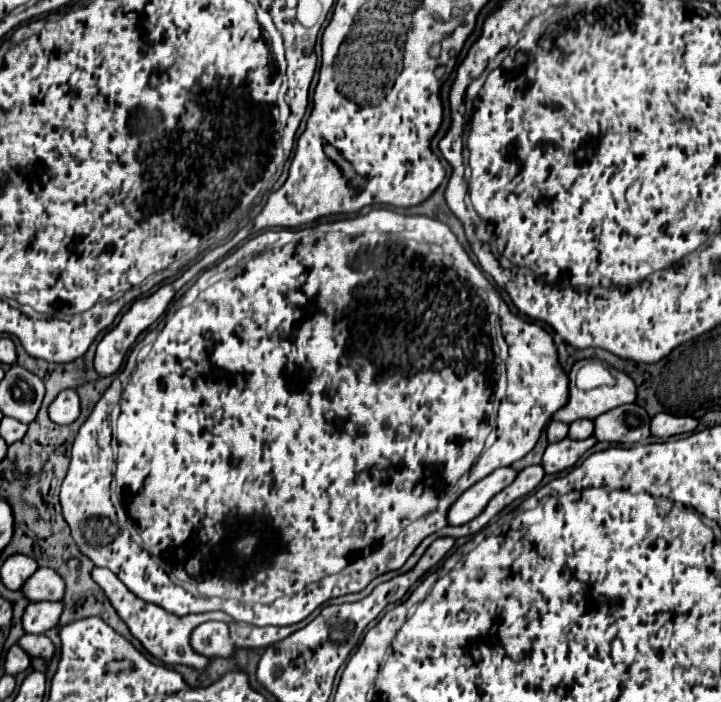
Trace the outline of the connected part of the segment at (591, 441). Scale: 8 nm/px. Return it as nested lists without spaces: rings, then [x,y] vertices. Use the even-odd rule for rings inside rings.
[[[594,436],[586,438],[586,440],[570,440],[564,438],[560,442],[554,442],[546,448],[544,452],[544,460],[542,466],[548,474],[558,474],[564,472],[568,468],[572,468],[586,450],[590,450],[598,440]]]

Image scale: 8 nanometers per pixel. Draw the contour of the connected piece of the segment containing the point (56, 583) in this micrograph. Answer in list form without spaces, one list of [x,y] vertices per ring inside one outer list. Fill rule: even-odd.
[[[38,568],[32,578],[24,584],[22,592],[32,600],[62,600],[64,598],[64,580],[52,568]]]

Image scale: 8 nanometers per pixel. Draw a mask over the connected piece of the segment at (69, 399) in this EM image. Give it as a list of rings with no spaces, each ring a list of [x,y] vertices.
[[[64,390],[50,406],[50,418],[56,424],[72,424],[80,416],[80,400],[74,390]]]

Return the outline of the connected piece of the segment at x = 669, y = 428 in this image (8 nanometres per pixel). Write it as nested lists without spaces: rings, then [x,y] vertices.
[[[658,414],[652,418],[652,436],[656,438],[670,438],[686,432],[694,432],[698,426],[696,418],[690,416],[672,416],[672,414]]]

